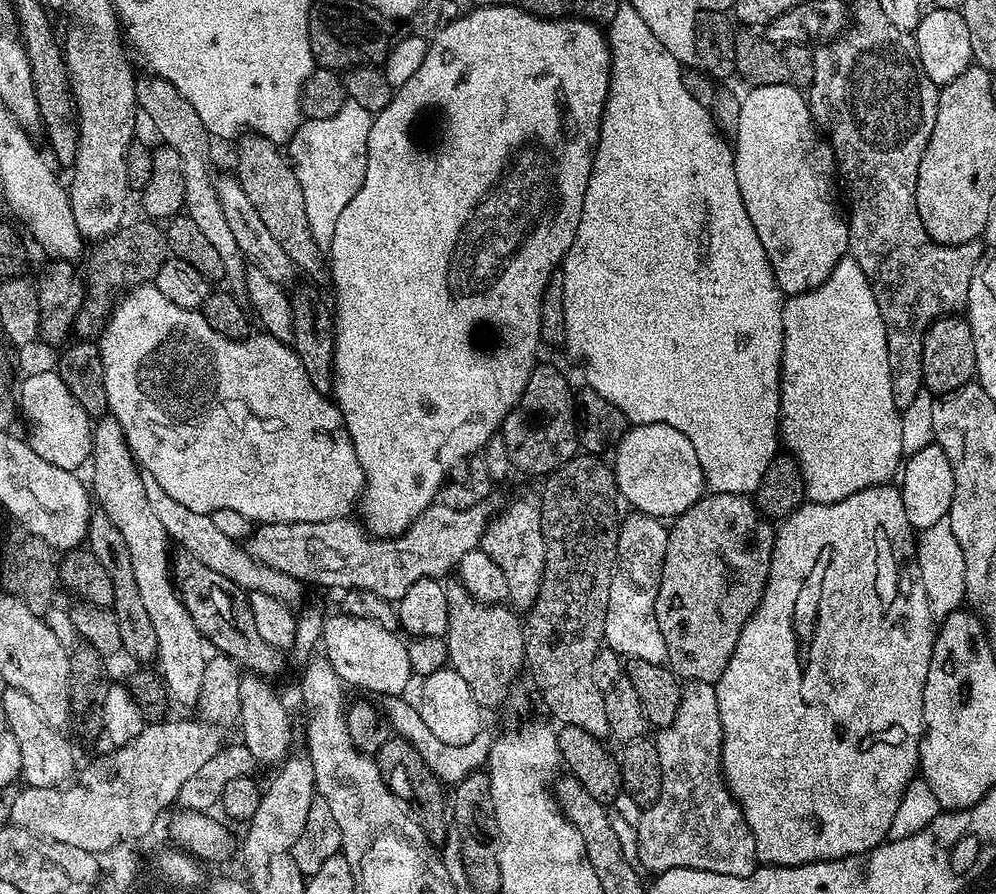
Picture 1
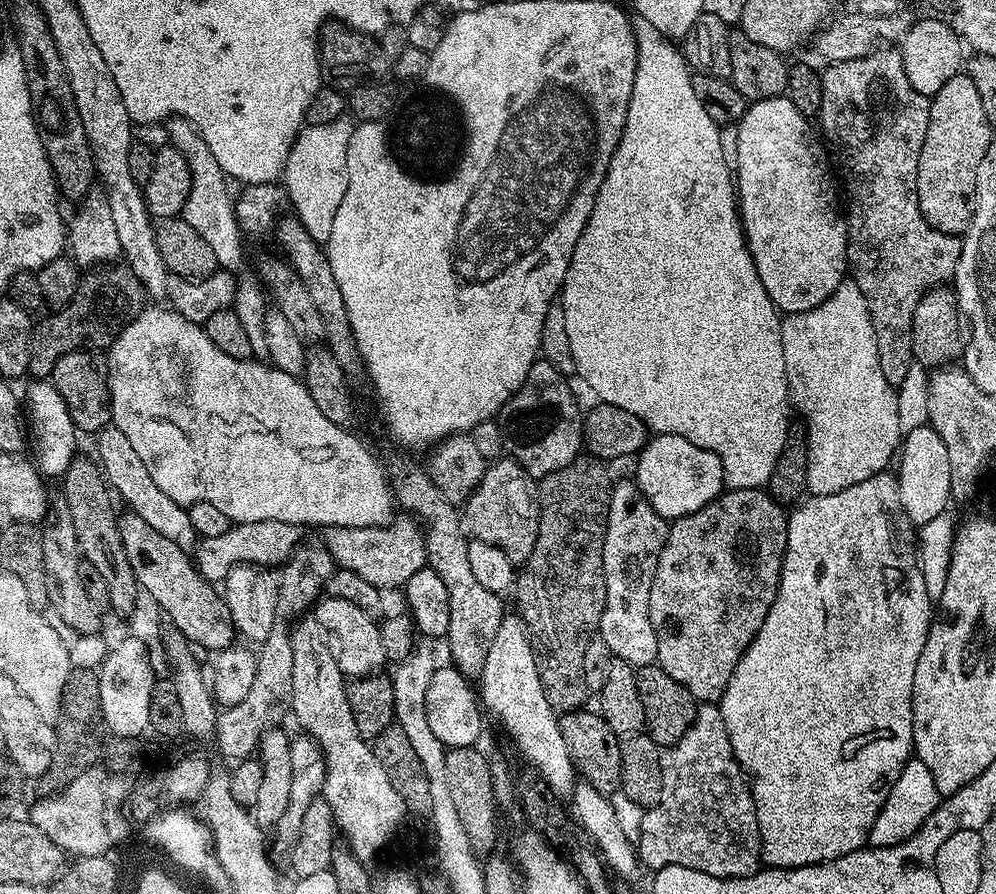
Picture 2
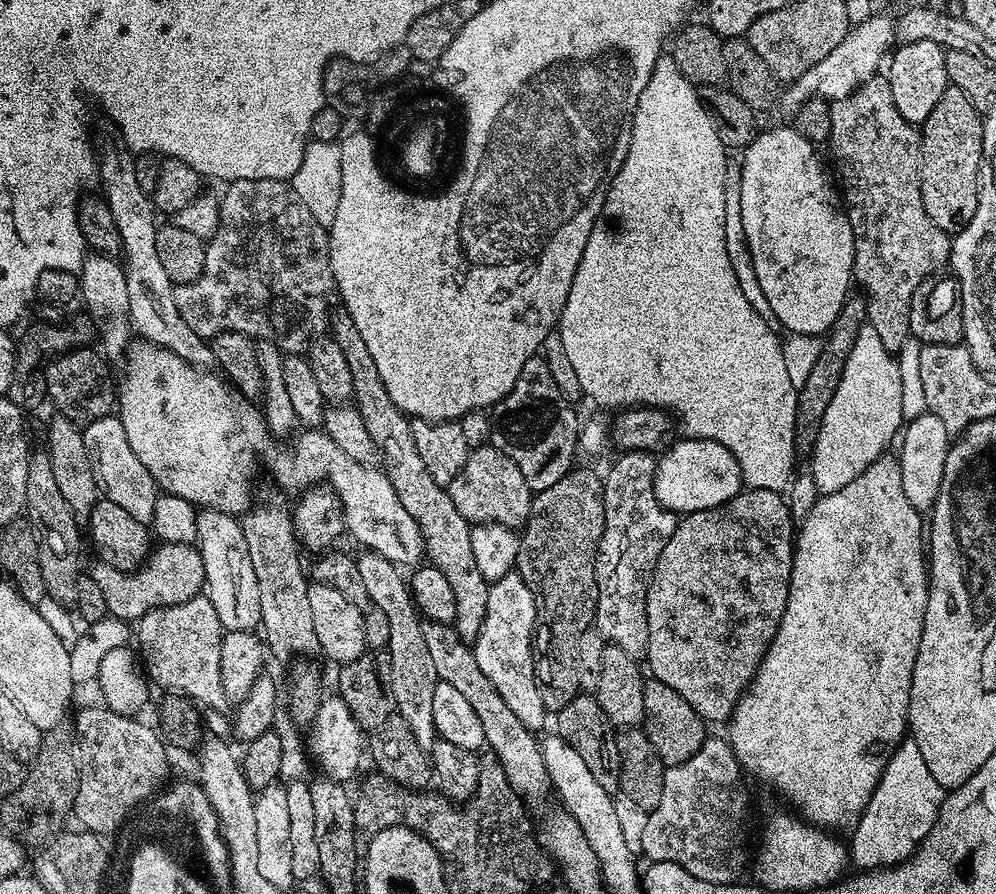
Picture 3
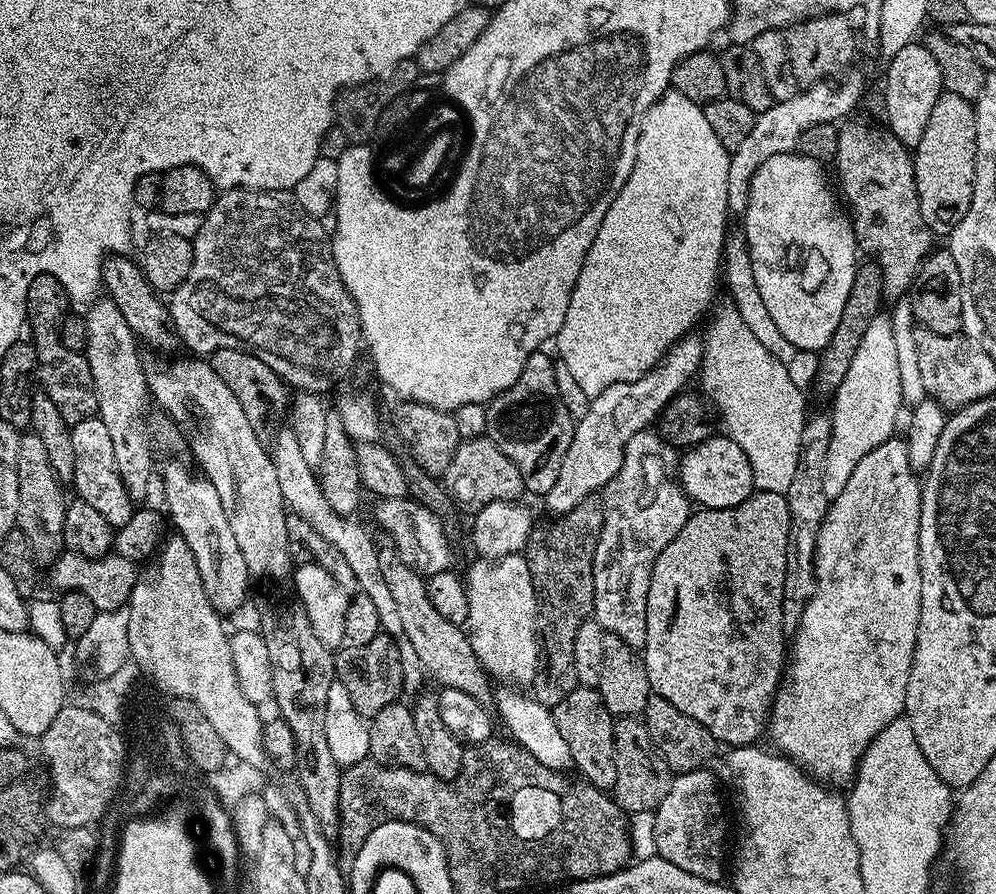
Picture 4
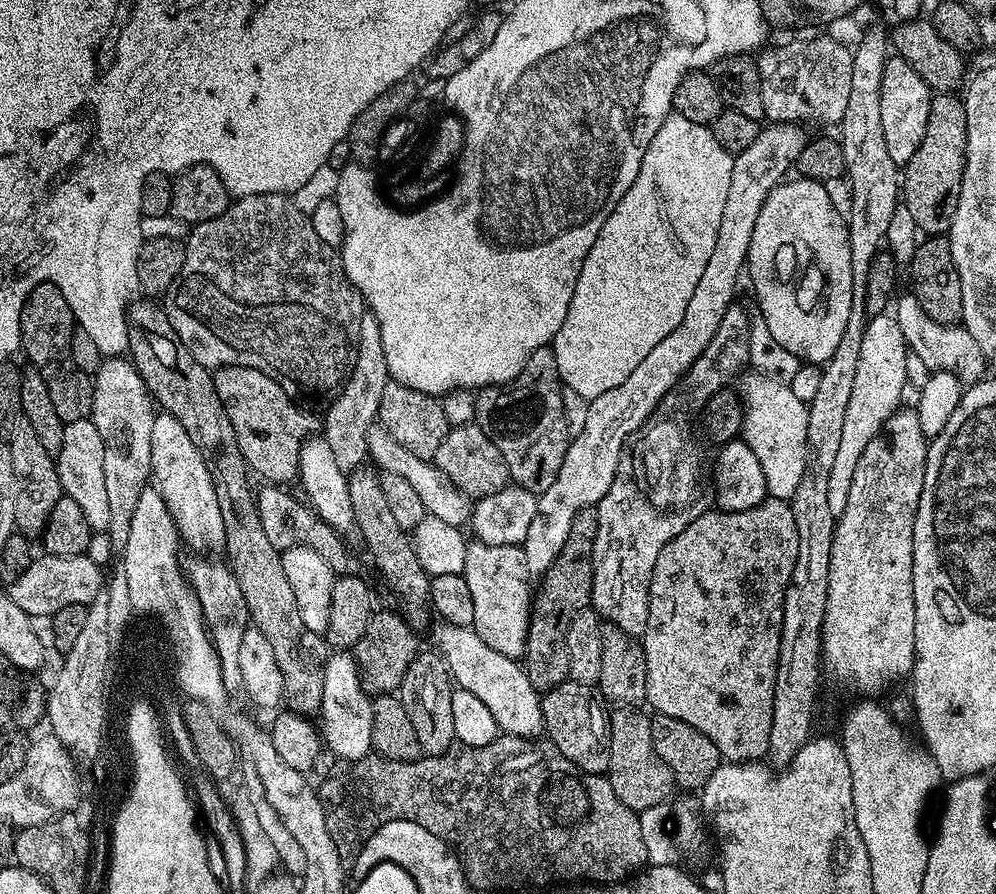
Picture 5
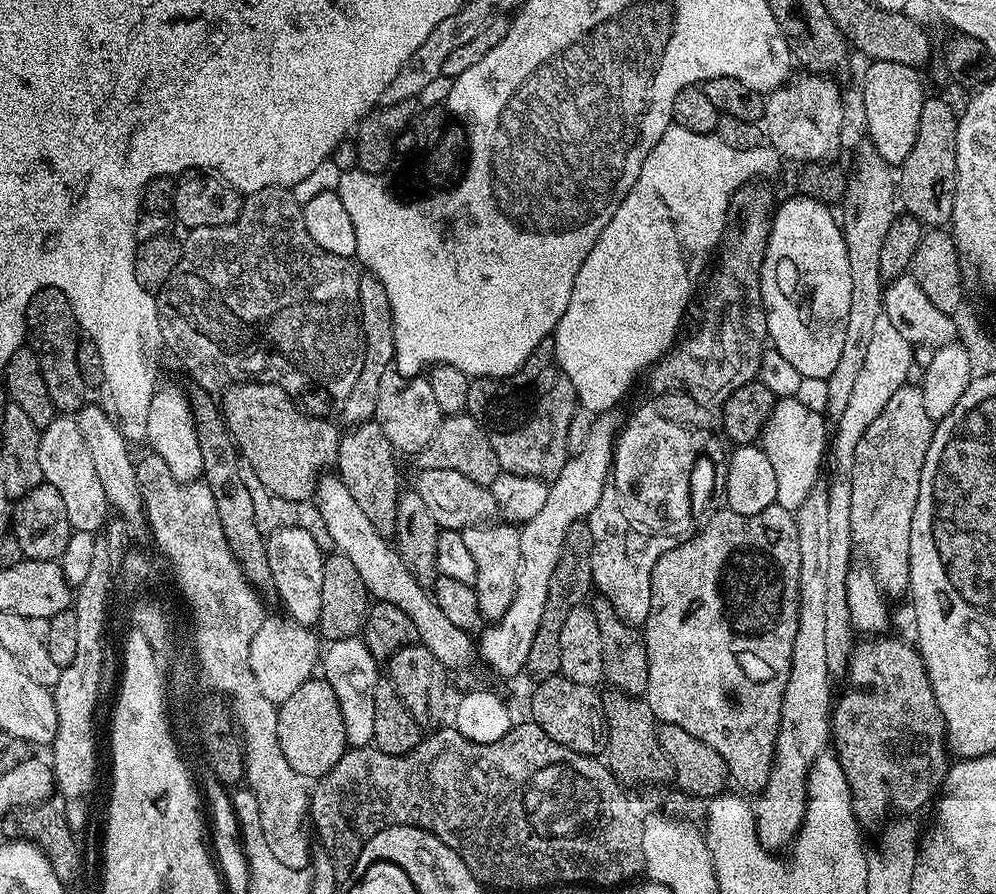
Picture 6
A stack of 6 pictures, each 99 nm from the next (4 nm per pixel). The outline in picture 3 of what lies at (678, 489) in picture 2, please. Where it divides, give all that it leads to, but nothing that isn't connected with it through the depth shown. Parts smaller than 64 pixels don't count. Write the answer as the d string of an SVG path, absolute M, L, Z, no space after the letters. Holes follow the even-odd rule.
M680 438L671 448L664 449L656 461L654 494L664 508L677 514L722 506L722 502L730 502L730 498L734 498L744 487L738 458L734 458L722 442Z

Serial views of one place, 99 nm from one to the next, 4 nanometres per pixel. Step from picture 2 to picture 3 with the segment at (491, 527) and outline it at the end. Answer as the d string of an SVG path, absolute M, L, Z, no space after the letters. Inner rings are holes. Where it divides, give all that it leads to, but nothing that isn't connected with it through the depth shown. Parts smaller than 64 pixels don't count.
M491 442L481 448L473 448L468 453L466 466L447 486L450 498L466 518L469 525L501 524L513 530L523 529L532 513L532 488L526 486L526 478L522 478L522 470L502 450L498 450Z

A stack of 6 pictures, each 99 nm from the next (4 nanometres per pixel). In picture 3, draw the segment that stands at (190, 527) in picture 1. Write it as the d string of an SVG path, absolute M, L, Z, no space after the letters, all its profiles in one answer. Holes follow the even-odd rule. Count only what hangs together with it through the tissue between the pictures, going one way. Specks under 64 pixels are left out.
M109 414L97 421L83 425L84 441L86 442L86 454L90 454L90 466L94 470L96 486L100 489L100 495L105 500L114 502L114 506L122 506L130 518L142 522L146 526L151 525L152 515L158 489L156 480L138 462L138 454L130 450L130 441L126 438L126 430L122 430L122 422L119 415Z

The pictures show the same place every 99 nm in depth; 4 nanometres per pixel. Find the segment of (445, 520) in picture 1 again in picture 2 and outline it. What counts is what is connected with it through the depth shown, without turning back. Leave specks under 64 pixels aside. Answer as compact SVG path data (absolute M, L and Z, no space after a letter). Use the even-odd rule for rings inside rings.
M393 519L391 524L382 528L330 528L323 533L322 543L332 555L336 568L359 574L375 588L400 590L428 562L423 527L415 519L403 519ZM267 520L245 524L233 523L226 530L226 534L218 534L218 538L203 538L195 545L196 570L205 580L220 582L236 564L255 564L265 570L271 569L273 567L271 564L283 565L300 547L302 543L300 532L301 525L290 522Z

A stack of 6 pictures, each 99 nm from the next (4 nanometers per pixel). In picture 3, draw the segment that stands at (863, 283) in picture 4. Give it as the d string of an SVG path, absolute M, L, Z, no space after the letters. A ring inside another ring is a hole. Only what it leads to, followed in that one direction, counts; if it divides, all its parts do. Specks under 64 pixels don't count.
M851 295L843 304L838 318L832 323L828 330L824 343L821 345L814 367L810 372L810 378L806 378L797 391L795 420L794 420L794 440L795 450L799 457L811 455L815 451L818 431L824 424L826 409L831 398L837 392L841 382L841 376L847 368L849 354L856 344L857 335L867 321L867 300L861 295Z

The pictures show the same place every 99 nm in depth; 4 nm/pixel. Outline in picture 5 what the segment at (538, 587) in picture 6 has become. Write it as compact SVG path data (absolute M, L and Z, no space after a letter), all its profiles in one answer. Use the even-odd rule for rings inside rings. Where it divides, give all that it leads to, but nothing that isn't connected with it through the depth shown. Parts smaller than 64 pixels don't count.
M769 123L761 127L760 133L746 146L746 150L735 153L730 170L730 187L726 193L726 206L722 210L722 223L718 225L718 242L714 242L714 251L710 254L710 262L706 262L706 270L702 270L702 278L698 281L698 287L686 306L686 314L682 314L682 322L646 354L638 366L634 366L630 378L622 382L622 386L614 386L614 390L606 390L606 394L598 394L598 398L590 401L586 426L582 434L571 437L566 458L562 462L562 470L558 470L558 478L550 486L550 490L539 493L534 510L534 518L530 522L530 530L526 530L526 538L523 542L524 557L526 558L526 570L529 577L539 578L558 558L558 550L562 550L566 542L566 534L570 534L570 522L583 508L595 509L599 500L610 484L614 482L615 472L618 470L619 458L625 451L624 443L635 434L639 433L653 419L656 407L662 402L663 396L675 386L680 379L694 366L694 362L710 346L710 338L718 334L718 326L722 326L722 318L726 318L726 310L733 307L736 296L736 283L745 271L748 263L748 251L750 250L750 238L754 238L754 225L758 222L758 213L762 210L762 202L770 194L770 190L785 179L787 168L791 169L796 163L798 154L807 146L810 136L803 132L799 123L777 124Z

